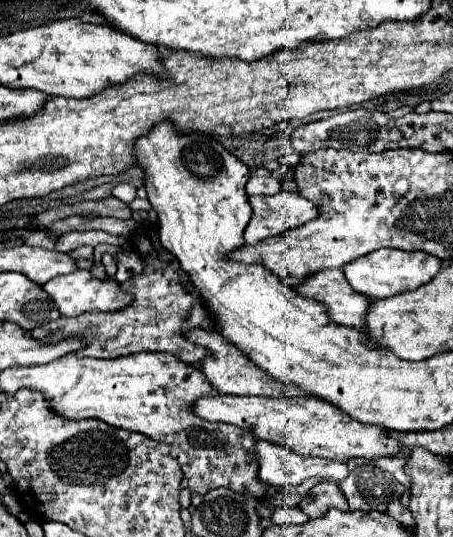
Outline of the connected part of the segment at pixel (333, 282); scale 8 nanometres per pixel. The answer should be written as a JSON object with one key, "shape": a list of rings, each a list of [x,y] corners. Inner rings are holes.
{"shape":[[[341,268],[321,270],[301,282],[295,290],[305,298],[323,302],[329,308],[329,316],[333,322],[359,330],[367,326],[365,314],[371,300],[363,298],[363,294],[355,294],[355,290],[347,286],[347,278]]]}

